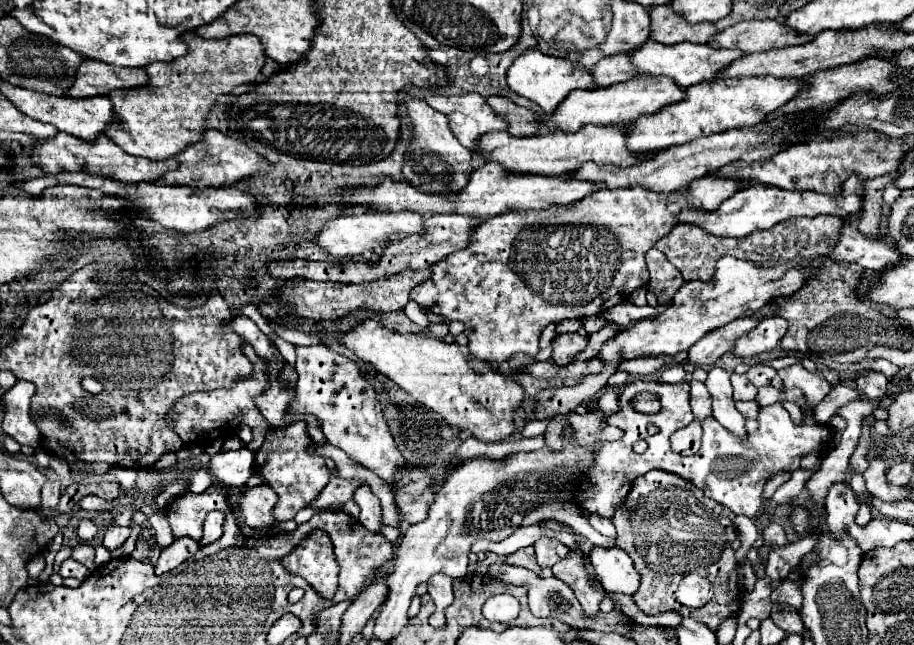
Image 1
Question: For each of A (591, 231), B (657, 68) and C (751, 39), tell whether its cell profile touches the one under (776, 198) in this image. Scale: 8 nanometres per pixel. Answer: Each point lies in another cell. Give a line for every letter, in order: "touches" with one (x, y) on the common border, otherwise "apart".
A: touches (706, 209)
B: apart
C: apart

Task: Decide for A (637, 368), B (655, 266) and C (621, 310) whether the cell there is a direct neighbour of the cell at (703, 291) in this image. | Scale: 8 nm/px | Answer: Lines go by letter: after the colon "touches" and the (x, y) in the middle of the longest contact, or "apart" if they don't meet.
A: touches (652, 356)
B: touches (672, 297)
C: touches (637, 320)

